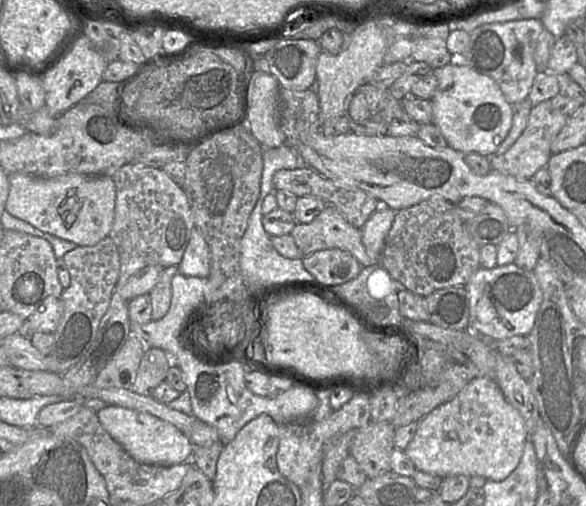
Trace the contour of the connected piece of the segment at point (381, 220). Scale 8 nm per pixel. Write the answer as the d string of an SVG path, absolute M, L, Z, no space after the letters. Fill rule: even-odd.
M391 208L377 209L361 227L363 245L368 256L375 263L380 261L395 214L396 211Z

